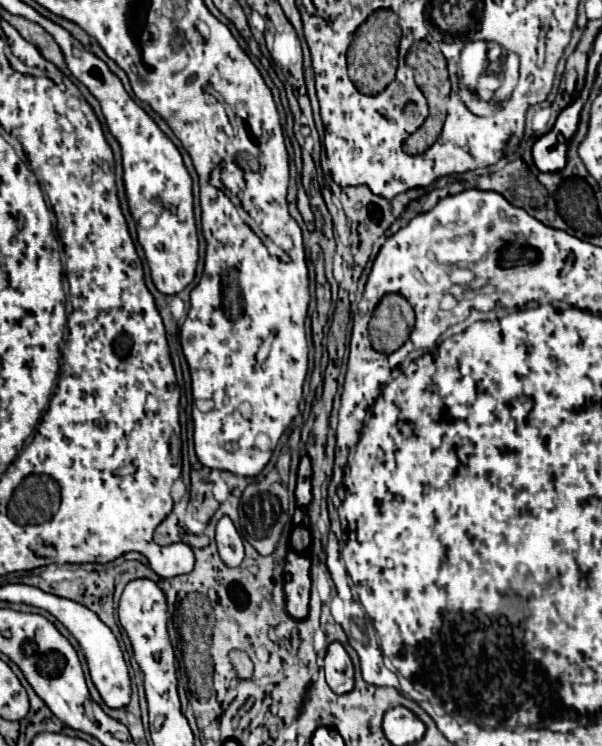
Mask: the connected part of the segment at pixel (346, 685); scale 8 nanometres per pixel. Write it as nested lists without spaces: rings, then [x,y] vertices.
[[[330,643],[324,657],[326,683],[338,695],[352,691],[354,687],[354,665],[340,643]]]

